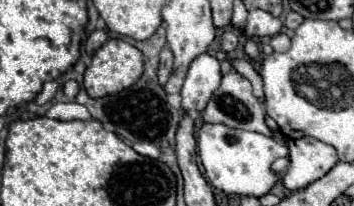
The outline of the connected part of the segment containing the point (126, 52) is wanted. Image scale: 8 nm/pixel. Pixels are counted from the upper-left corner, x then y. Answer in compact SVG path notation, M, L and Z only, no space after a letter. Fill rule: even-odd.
M107 39L85 71L89 97L105 97L129 89L143 73L143 53L123 39Z

